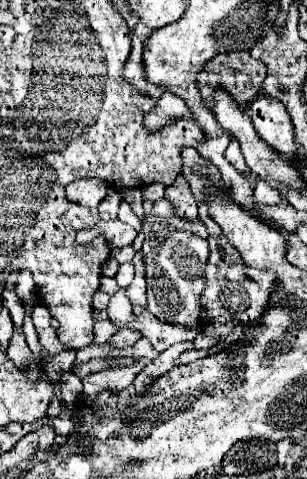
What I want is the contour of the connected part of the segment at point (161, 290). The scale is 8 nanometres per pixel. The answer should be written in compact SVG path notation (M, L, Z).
M152 214L146 216L142 231L145 238L150 231L157 232L154 240L146 240L142 246L148 280L148 310L162 322L176 326L196 326L200 314L200 292L204 290L208 244L204 244L204 240L192 232L169 228L164 218Z

